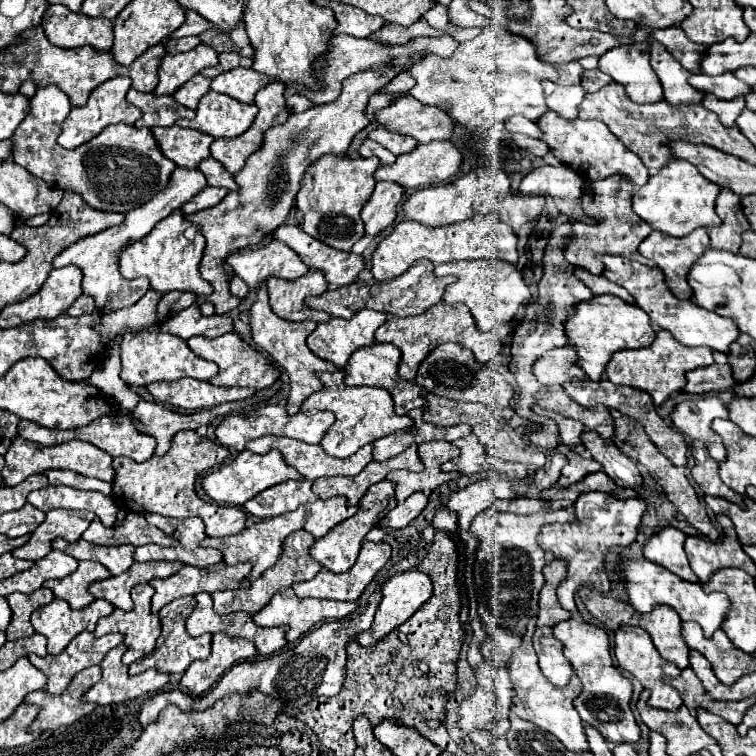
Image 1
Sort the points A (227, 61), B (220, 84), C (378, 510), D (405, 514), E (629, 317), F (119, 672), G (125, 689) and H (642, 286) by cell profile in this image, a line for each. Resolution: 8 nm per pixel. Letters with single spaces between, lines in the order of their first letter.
A
B
C
D
E
F G
H

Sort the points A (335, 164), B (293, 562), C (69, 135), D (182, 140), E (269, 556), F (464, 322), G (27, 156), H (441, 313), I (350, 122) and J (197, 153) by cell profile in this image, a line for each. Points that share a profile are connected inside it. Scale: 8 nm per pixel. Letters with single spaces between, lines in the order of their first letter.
A
B
C
D J
E
F H
G
I

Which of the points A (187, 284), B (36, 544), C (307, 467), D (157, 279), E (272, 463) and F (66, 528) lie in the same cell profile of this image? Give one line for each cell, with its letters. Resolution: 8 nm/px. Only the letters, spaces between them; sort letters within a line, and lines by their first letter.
A D
B F
C
E

